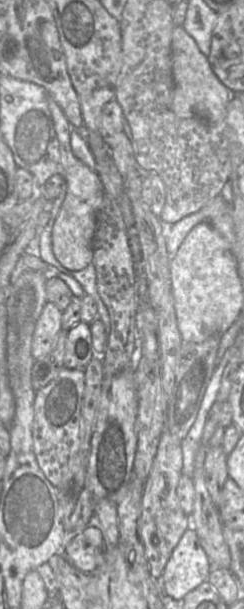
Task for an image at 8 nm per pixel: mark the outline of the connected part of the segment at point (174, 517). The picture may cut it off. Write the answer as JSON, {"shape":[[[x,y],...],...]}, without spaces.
{"shape":[[[166,416],[166,426],[162,432],[151,471],[145,481],[142,511],[138,519],[138,536],[144,547],[150,575],[154,580],[161,578],[174,548],[188,528],[188,515],[181,508],[176,492],[182,467],[181,440],[168,429]]]}

